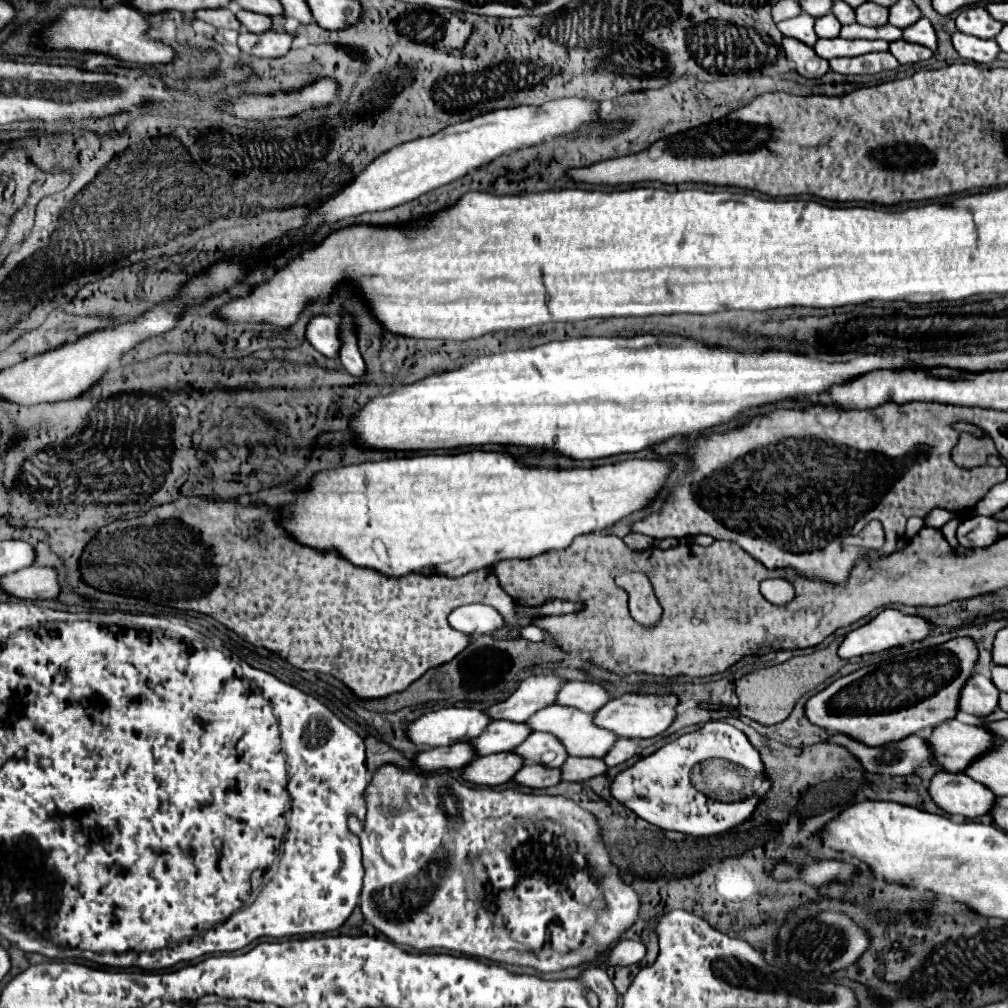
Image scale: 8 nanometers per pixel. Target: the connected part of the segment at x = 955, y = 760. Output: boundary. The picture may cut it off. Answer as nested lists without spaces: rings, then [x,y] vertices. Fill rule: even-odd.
[[[948,720],[942,722],[938,728],[932,730],[932,734],[926,738],[926,742],[930,742],[932,748],[932,756],[934,762],[938,762],[942,766],[944,772],[964,772],[964,768],[978,756],[982,756],[990,746],[992,746],[994,736],[982,728],[982,726],[968,726],[962,724],[958,720]]]

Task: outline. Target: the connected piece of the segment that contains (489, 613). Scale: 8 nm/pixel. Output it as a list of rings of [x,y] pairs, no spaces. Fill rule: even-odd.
[[[468,604],[468,606],[460,606],[454,612],[450,612],[448,616],[448,624],[458,630],[464,632],[468,636],[472,634],[492,634],[496,630],[506,628],[506,620],[502,618],[502,614],[486,604]]]

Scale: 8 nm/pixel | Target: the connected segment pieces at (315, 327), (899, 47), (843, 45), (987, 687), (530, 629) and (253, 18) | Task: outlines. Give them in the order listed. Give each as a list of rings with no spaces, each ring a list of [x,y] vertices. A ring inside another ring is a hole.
[[[330,316],[312,318],[306,330],[306,340],[326,358],[338,358],[342,340],[338,336],[338,322],[334,322]]]
[[[896,40],[890,42],[890,52],[894,52],[894,58],[900,64],[914,64],[920,60],[928,60],[932,56],[932,50],[922,46],[922,44],[912,44],[906,40]]]
[[[832,38],[832,40],[818,40],[814,44],[814,50],[818,56],[832,60],[838,56],[860,56],[866,52],[886,52],[888,42],[886,40],[842,40],[842,38]]]
[[[974,674],[970,676],[966,688],[962,688],[962,696],[958,698],[958,710],[974,714],[974,716],[988,716],[998,708],[998,688],[994,688],[992,680]]]
[[[534,624],[518,628],[518,636],[520,636],[520,638],[526,638],[526,640],[530,640],[530,642],[542,642],[542,640],[548,640],[546,632],[542,632],[540,628],[536,628]]]
[[[238,10],[236,18],[242,20],[242,26],[248,32],[266,32],[272,28],[272,18],[270,16],[262,16],[256,12],[248,12],[248,10]]]

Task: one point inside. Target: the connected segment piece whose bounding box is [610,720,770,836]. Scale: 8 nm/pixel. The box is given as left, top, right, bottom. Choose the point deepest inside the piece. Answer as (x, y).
(657, 788)

